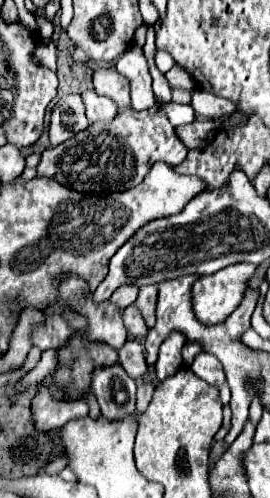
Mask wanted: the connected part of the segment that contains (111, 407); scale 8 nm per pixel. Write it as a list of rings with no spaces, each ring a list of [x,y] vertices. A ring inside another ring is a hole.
[[[119,364],[111,368],[97,368],[93,372],[91,392],[101,406],[101,416],[111,422],[135,414],[135,390],[135,380],[129,378]]]

